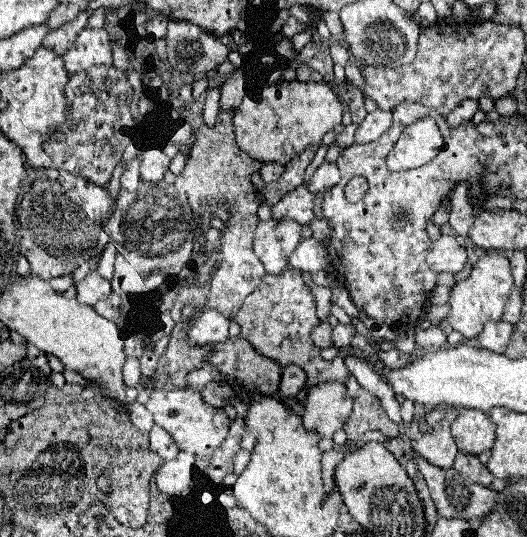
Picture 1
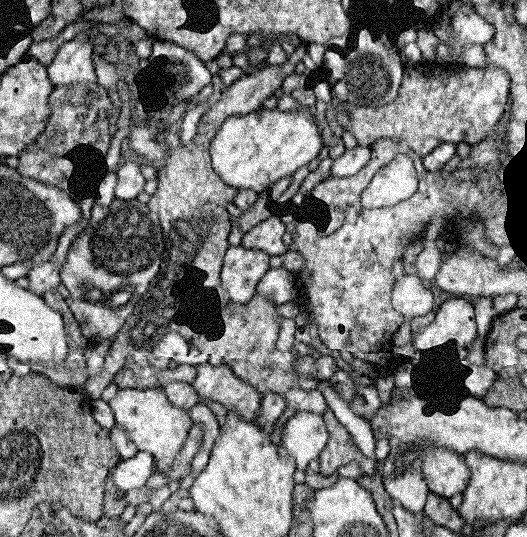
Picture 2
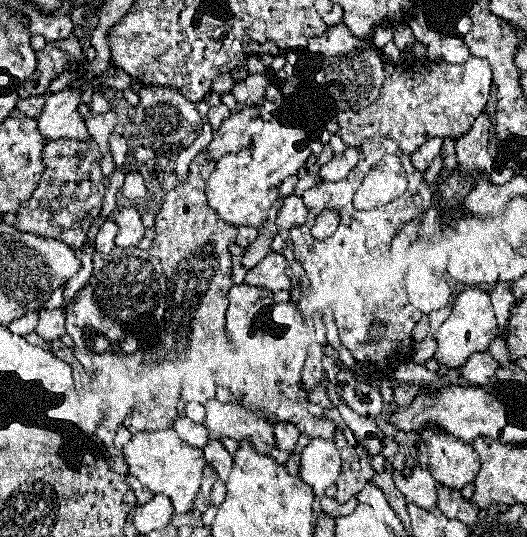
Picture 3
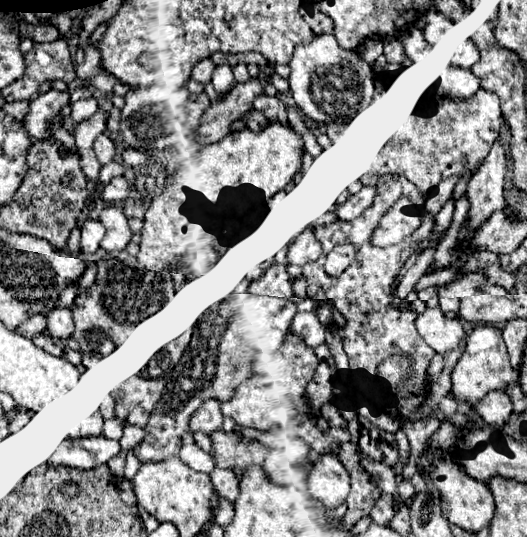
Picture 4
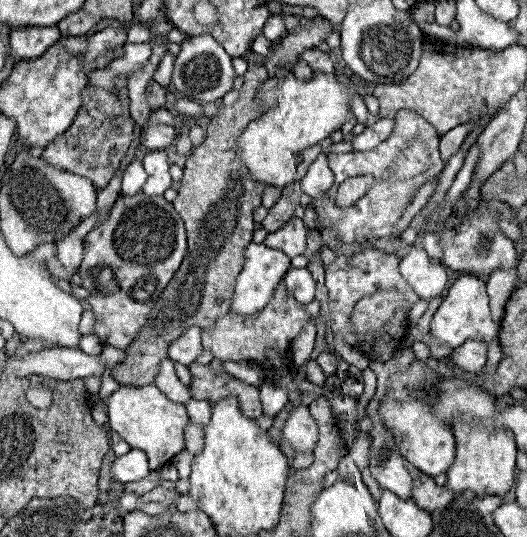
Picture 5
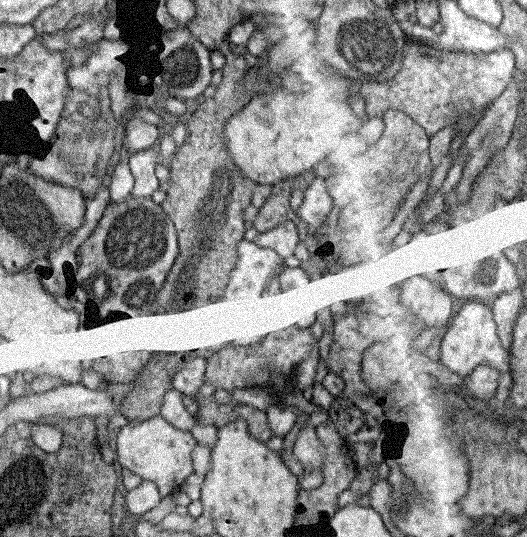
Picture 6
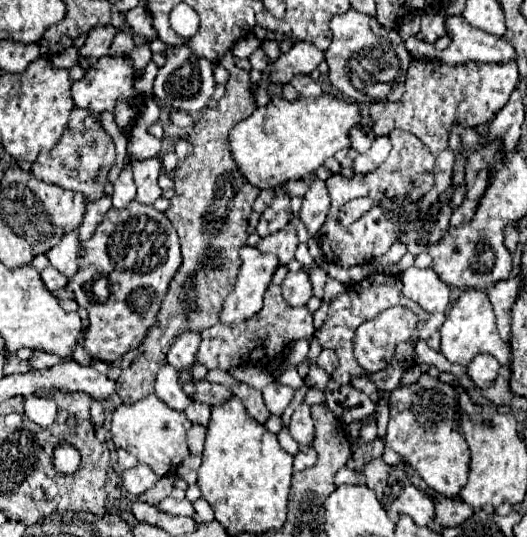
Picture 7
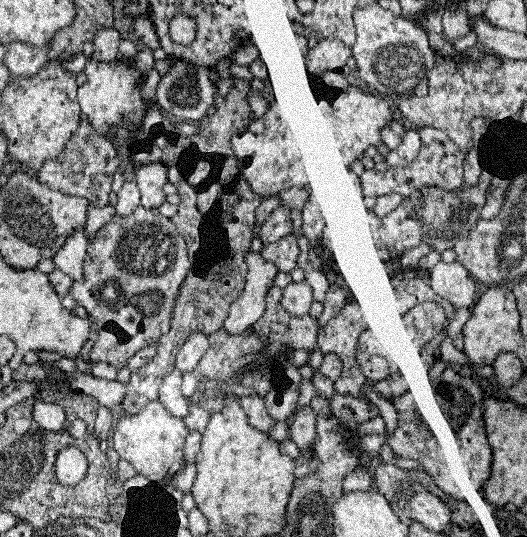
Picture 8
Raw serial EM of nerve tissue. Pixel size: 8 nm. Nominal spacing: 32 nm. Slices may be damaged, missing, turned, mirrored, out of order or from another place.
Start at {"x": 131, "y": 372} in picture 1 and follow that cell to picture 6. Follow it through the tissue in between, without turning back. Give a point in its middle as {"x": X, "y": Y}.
{"x": 91, "y": 380}

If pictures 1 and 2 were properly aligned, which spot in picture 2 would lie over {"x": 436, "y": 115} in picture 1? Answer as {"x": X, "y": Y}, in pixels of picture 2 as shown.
{"x": 413, "y": 157}

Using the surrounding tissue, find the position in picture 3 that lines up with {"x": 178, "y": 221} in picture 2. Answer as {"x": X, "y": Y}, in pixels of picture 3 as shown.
{"x": 179, "y": 265}

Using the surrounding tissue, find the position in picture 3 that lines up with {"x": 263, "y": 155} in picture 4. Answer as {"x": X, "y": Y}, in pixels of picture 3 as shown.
{"x": 274, "y": 141}

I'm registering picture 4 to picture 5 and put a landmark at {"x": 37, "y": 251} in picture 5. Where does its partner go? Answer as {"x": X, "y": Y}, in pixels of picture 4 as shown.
{"x": 28, "y": 320}

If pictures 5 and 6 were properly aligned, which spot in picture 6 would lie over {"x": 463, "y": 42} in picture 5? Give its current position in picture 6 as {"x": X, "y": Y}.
{"x": 448, "y": 46}

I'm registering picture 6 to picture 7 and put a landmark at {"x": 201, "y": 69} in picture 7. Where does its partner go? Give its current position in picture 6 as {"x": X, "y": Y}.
{"x": 198, "y": 55}

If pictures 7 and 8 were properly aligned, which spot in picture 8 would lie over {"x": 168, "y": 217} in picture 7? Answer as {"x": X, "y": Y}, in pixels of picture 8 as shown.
{"x": 174, "y": 224}

